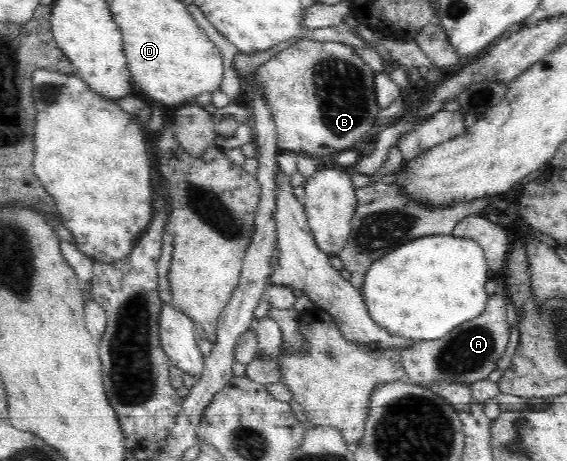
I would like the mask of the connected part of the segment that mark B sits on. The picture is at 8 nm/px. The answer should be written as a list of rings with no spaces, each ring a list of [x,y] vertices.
[[[299,37],[289,42],[289,46],[270,61],[258,67],[254,81],[260,82],[266,101],[270,104],[280,151],[313,158],[328,155],[330,152],[337,154],[351,148],[374,130],[374,119],[380,111],[375,94],[375,72],[354,52],[352,46]]]

